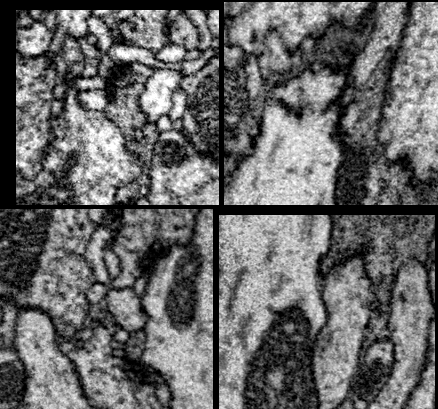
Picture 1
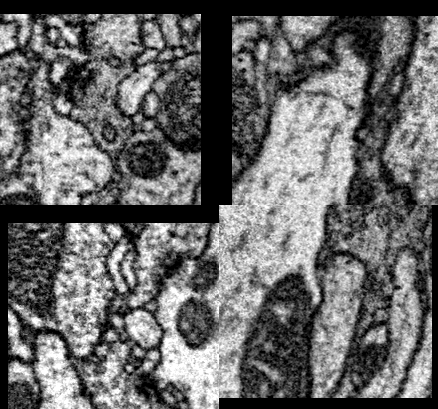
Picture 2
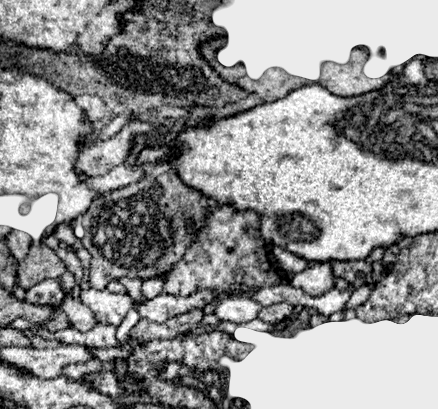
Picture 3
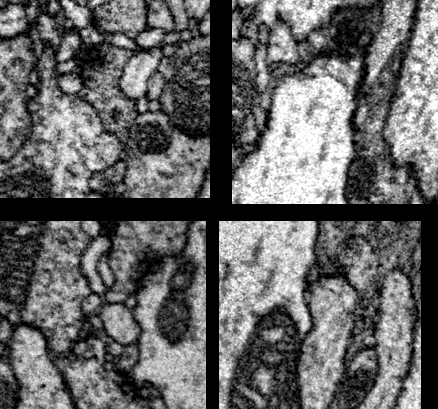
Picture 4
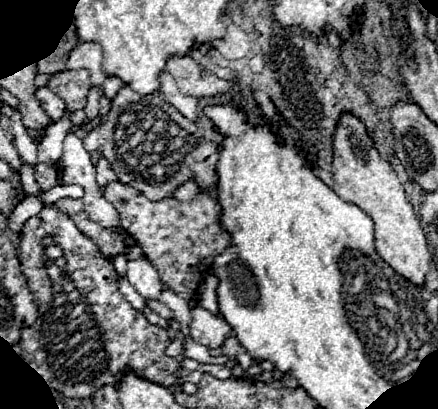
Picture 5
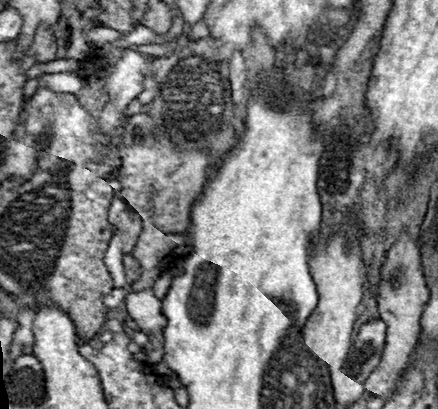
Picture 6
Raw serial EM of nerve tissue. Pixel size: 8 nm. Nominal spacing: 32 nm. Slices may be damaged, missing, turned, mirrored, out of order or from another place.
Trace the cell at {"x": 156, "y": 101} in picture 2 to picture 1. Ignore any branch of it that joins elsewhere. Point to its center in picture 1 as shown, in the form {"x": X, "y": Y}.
{"x": 179, "y": 106}

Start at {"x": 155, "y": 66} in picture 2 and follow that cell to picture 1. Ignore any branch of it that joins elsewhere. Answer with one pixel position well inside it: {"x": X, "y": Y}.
{"x": 156, "y": 101}

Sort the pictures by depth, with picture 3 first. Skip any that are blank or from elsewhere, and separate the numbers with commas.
3, 5, 6, 1, 4, 2

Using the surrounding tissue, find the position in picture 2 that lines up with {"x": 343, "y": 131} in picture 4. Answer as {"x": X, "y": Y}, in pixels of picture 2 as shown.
{"x": 343, "y": 148}

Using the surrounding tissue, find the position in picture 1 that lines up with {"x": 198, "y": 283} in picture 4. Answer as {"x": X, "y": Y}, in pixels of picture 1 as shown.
{"x": 205, "y": 271}

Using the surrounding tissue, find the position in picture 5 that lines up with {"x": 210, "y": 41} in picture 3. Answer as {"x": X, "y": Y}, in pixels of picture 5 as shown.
{"x": 352, "y": 108}

